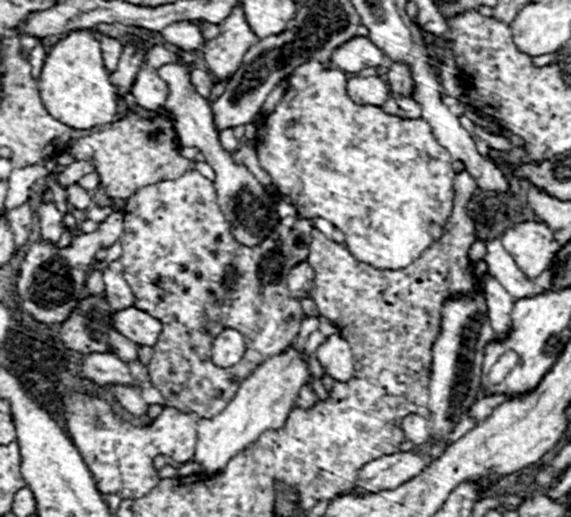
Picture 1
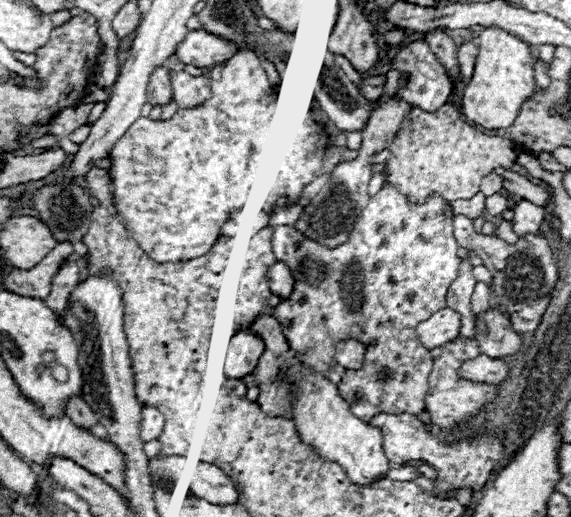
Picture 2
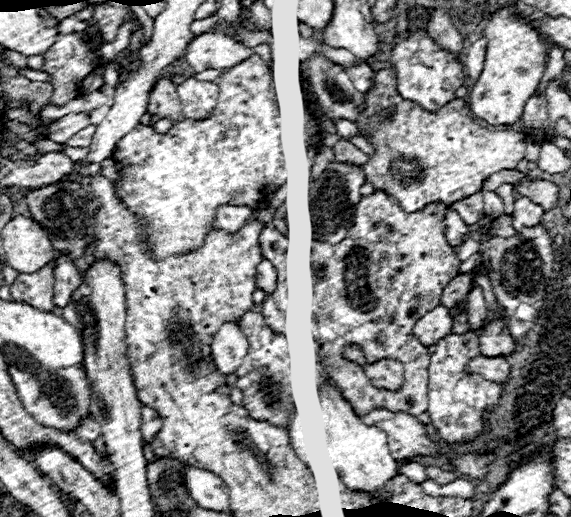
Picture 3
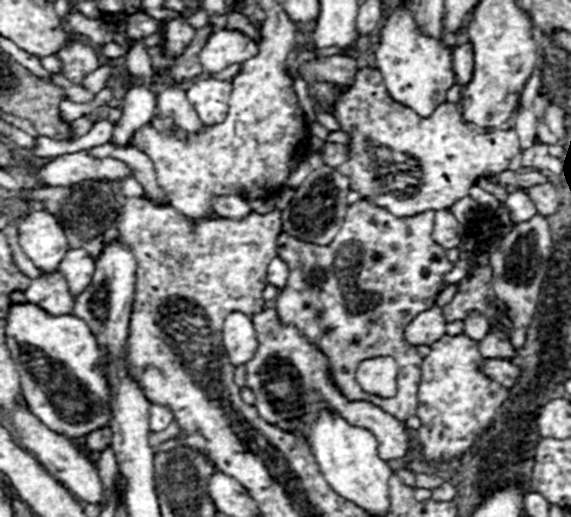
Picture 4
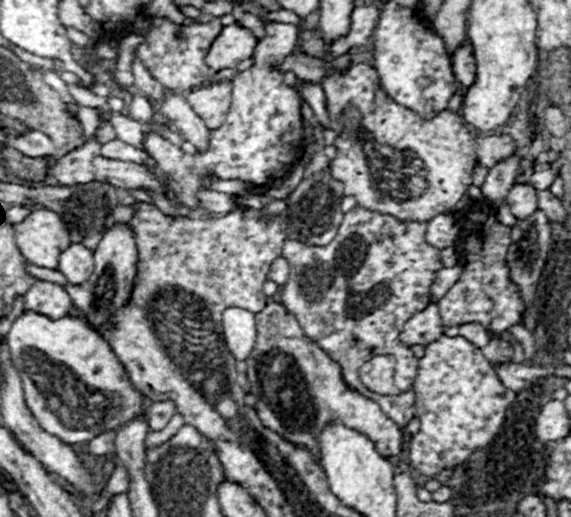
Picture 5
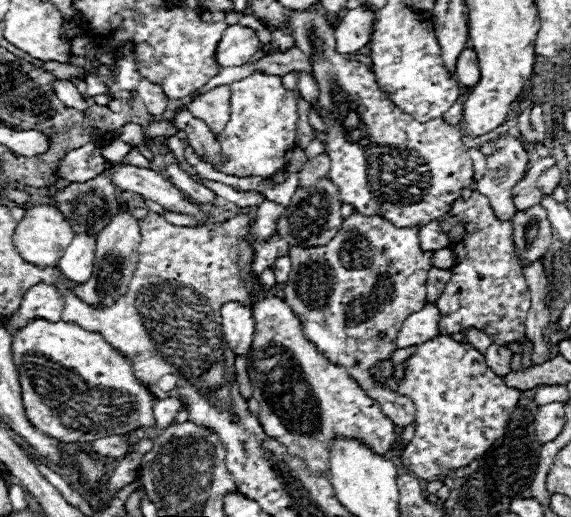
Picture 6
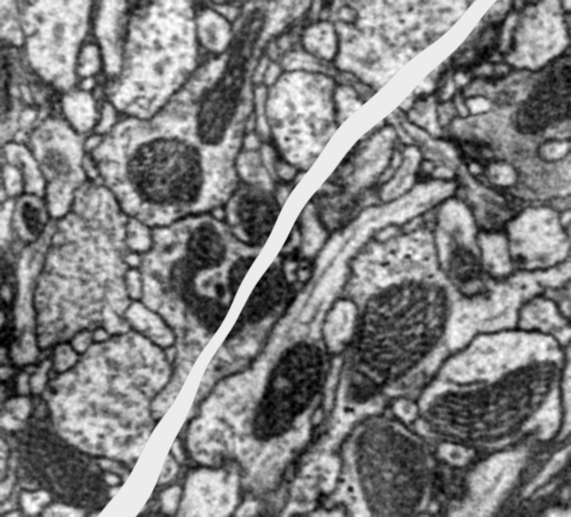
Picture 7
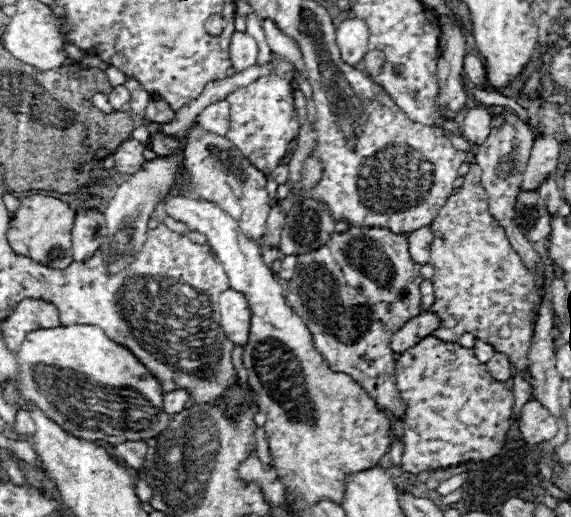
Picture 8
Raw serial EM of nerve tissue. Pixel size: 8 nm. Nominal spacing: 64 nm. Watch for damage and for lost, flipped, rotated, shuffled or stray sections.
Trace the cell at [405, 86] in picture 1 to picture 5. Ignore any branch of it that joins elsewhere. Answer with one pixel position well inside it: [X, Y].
[194, 130]

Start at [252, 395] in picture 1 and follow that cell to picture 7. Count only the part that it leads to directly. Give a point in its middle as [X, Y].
[208, 499]

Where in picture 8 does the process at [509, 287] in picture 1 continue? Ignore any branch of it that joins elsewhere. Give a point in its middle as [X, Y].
[30, 315]

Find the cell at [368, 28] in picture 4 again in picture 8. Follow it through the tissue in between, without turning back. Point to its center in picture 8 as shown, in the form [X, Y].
[353, 36]

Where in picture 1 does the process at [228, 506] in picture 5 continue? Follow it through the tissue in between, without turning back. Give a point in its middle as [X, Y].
[384, 473]

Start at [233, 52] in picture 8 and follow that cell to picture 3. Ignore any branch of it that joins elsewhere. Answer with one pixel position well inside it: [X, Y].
[215, 50]

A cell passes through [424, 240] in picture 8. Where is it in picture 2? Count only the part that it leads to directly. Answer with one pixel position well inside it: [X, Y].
[524, 274]

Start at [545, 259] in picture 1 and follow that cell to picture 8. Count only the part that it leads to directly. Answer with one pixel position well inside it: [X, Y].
[42, 229]

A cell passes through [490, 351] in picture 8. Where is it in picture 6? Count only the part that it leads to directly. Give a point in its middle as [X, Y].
[480, 341]

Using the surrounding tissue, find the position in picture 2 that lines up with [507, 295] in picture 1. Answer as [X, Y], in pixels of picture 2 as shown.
[48, 291]

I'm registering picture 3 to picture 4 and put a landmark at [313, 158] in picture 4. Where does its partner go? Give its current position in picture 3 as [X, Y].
[323, 157]

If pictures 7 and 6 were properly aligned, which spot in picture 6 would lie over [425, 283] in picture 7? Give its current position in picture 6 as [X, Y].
[152, 278]

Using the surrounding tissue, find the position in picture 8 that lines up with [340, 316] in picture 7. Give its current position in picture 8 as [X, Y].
[236, 312]

